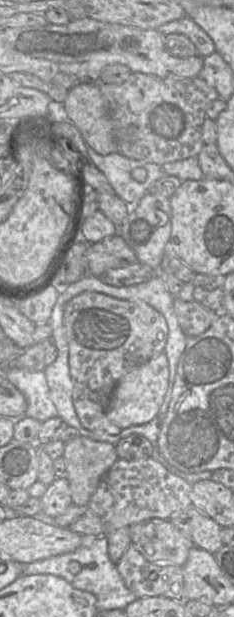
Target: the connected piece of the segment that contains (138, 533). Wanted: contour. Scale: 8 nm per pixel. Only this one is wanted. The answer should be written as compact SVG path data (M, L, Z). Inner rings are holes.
M160 518L132 524L129 534L137 551L153 564L183 566L194 546L174 524Z

